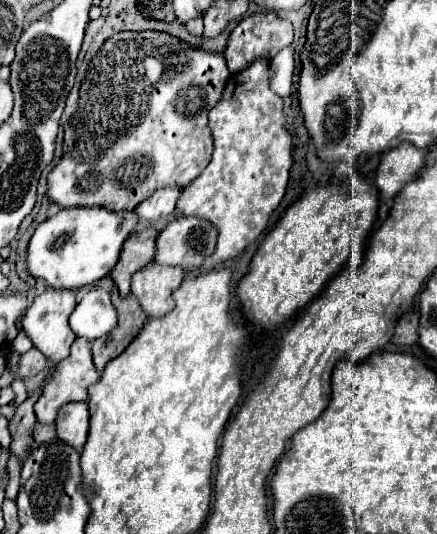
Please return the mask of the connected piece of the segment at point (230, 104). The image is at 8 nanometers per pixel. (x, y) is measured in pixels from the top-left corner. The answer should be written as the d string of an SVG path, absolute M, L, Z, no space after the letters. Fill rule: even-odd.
M257 60L229 78L221 102L209 112L209 128L215 140L213 158L177 202L179 214L207 218L219 228L217 248L205 258L199 274L237 258L255 242L285 194L291 168L291 136L283 126L283 100L269 90L267 78L269 62L265 60Z

